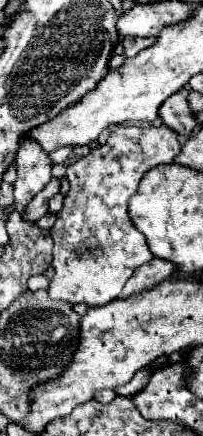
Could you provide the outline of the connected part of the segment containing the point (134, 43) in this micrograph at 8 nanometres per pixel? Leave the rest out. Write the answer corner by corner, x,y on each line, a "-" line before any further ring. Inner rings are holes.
128,36
128,38
122,40
122,44
124,44
124,56
132,58
132,56
136,56
140,50
152,46
154,42
156,42
156,38
130,38
130,36

